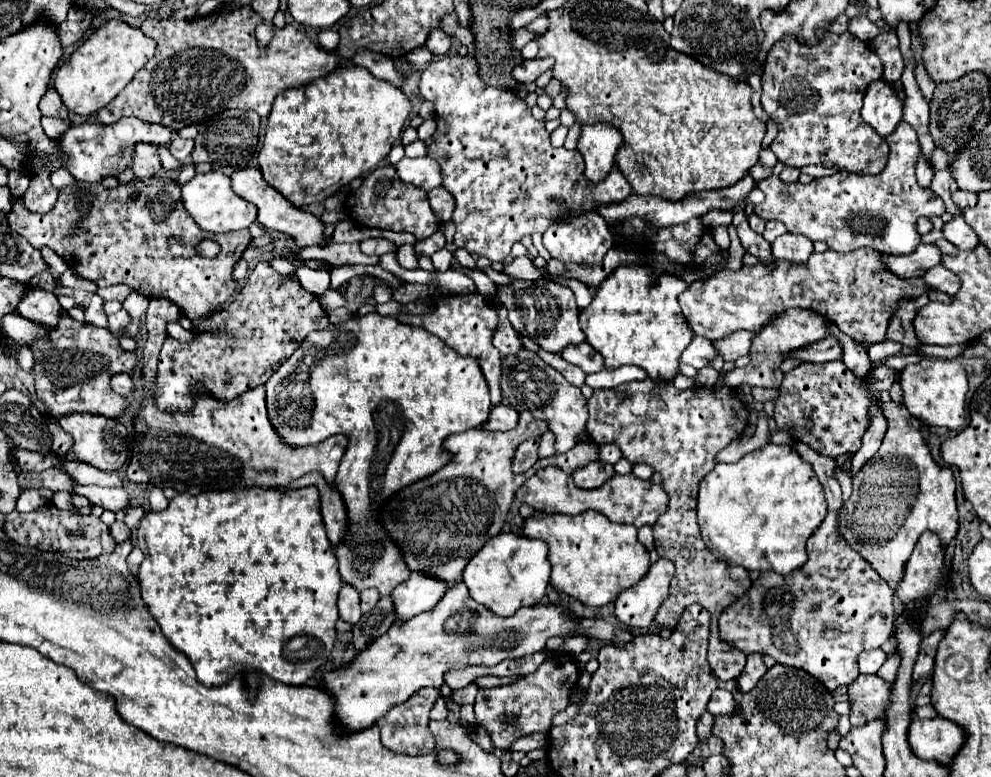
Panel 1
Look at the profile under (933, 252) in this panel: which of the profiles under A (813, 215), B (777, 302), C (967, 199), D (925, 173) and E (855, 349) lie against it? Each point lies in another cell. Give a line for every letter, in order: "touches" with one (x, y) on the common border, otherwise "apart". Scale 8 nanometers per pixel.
A: touches (902, 254)
B: touches (897, 274)
C: apart
D: apart
E: apart

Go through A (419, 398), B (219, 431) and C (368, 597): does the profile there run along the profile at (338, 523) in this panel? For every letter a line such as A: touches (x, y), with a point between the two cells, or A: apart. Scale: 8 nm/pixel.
A: touches (346, 513)
B: touches (305, 474)
C: apart

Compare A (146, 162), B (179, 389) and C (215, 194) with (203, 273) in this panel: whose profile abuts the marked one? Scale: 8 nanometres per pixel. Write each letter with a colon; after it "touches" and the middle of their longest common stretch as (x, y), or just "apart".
A: touches (146, 178)
B: touches (214, 311)
C: touches (198, 224)

